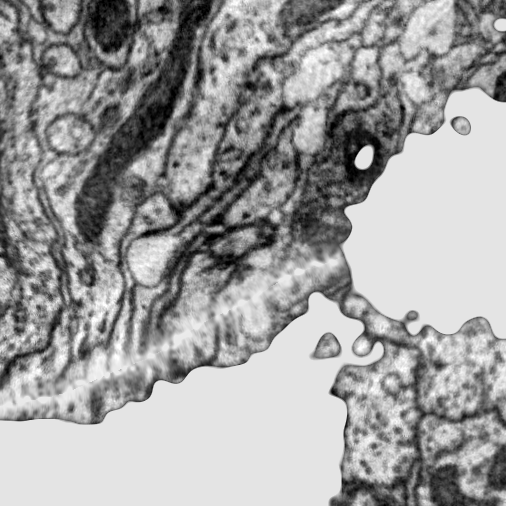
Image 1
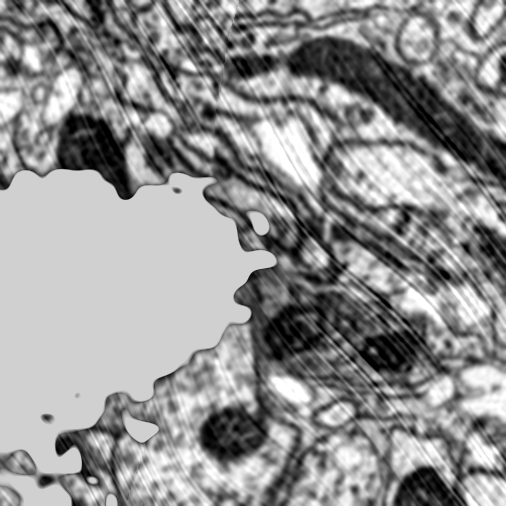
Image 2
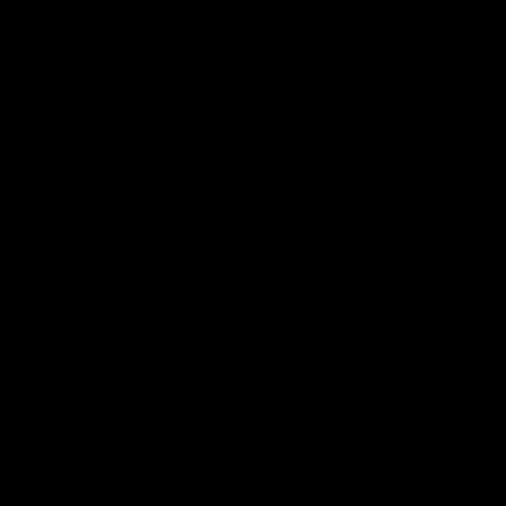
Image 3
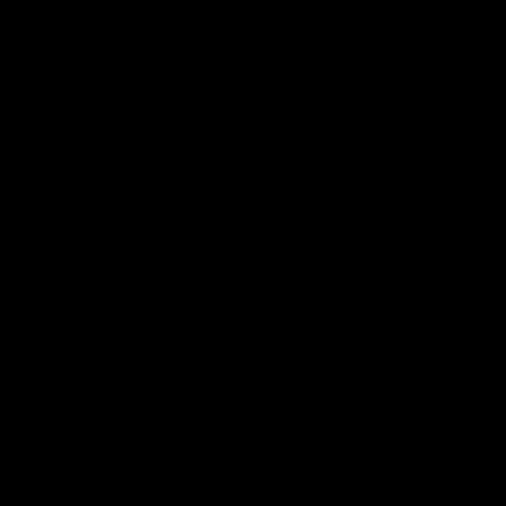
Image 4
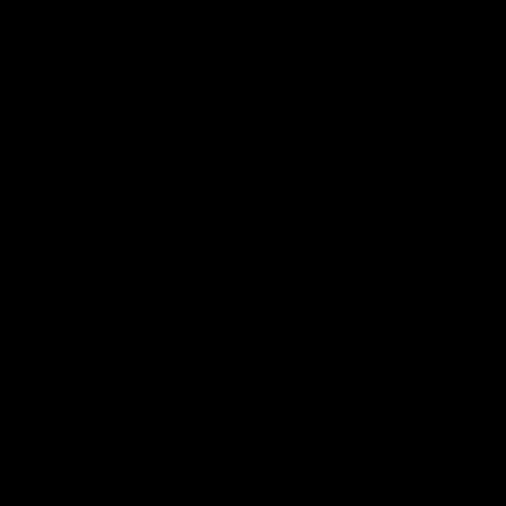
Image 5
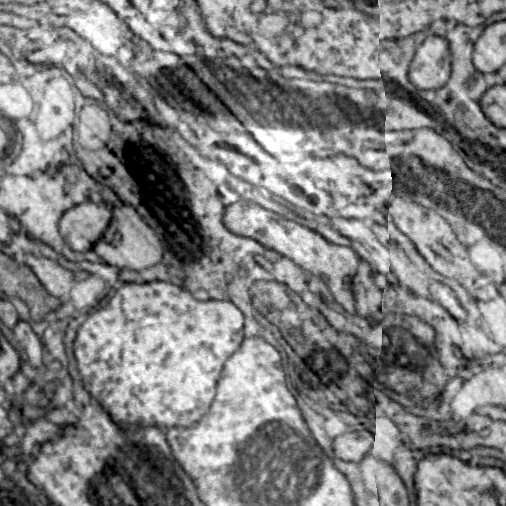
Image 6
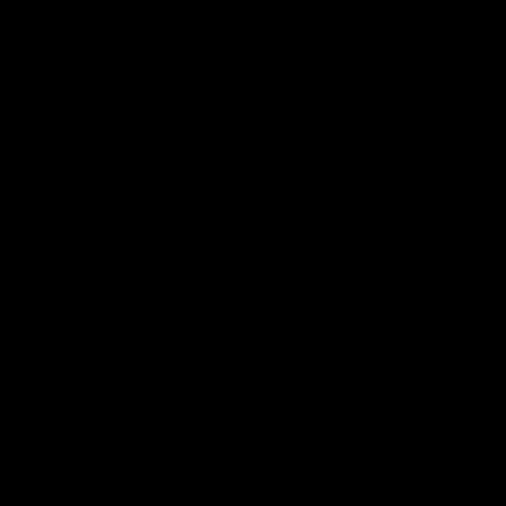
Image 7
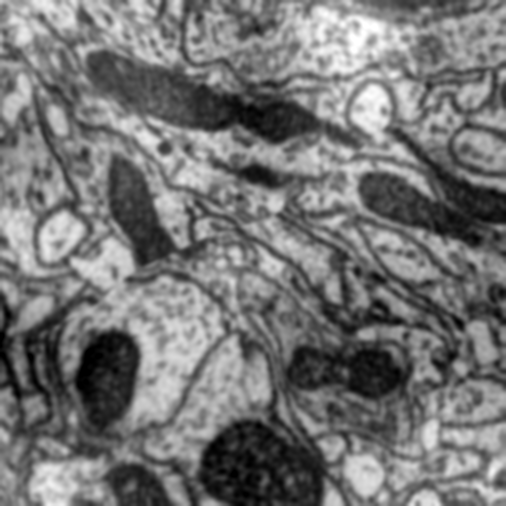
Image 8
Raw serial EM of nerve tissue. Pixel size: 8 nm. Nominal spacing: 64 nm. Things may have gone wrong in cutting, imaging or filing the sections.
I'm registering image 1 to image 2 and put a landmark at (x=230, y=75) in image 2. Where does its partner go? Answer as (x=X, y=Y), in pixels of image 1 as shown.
(x=110, y=321)

